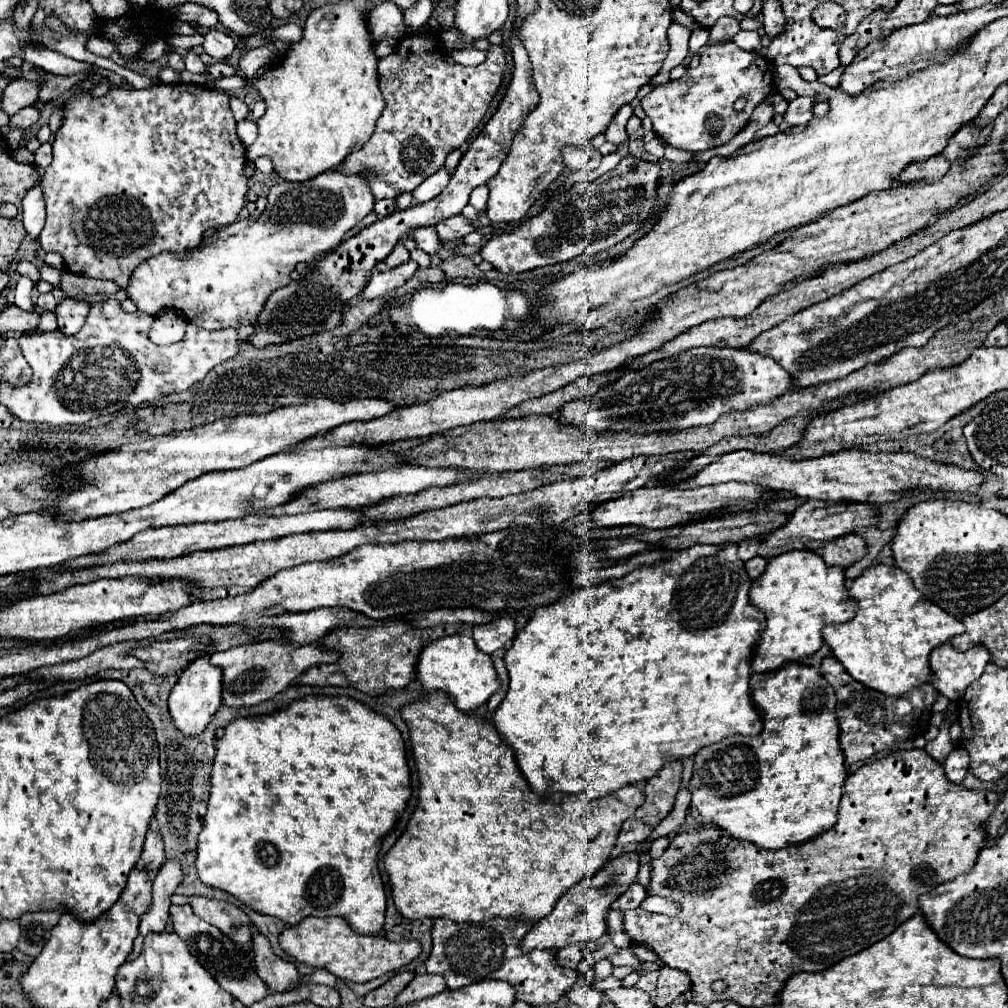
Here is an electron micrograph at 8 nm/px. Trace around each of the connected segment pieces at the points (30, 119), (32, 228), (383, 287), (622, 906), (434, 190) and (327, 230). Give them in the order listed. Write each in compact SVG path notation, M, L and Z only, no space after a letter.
M28 106L28 108L22 108L18 114L12 116L10 126L16 126L16 128L30 128L30 126L34 126L34 124L38 122L38 118L40 118L40 110Z
M34 186L32 190L28 190L28 194L24 196L24 202L22 202L24 228L32 240L38 240L42 226L44 226L44 218L46 218L46 212L44 212L42 190L40 190L40 186Z
M408 260L404 262L402 266L396 266L394 270L388 270L388 272L374 272L368 286L364 288L362 292L362 298L380 298L384 296L386 292L394 290L394 288L400 288L408 278L414 276L418 264L414 260Z
M638 882L630 884L630 888L614 902L612 910L628 910L628 908L638 908L642 904L642 900L646 898L646 890L644 886L640 886Z
M446 168L438 170L438 174L432 174L430 178L426 178L426 182L422 182L414 190L414 204L432 200L448 186L448 182L450 182L450 172Z
M330 170L306 182L280 182L270 190L268 206L258 218L246 218L220 228L194 250L178 254L166 252L142 262L130 276L124 292L140 312L154 316L154 324L150 328L150 340L154 344L174 344L174 310L186 314L192 324L204 330L240 328L242 324L254 324L258 310L264 308L268 296L276 288L282 288L290 282L290 272L296 268L296 264L316 260L318 256L332 252L344 234L374 210L374 202L376 198L368 188L366 176L362 174L350 176L338 170Z

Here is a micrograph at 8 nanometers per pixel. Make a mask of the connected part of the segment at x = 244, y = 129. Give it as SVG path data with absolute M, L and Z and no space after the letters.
M248 120L238 122L238 138L242 140L244 146L250 146L250 144L256 140L256 136L258 136L256 124L252 124L252 122L248 122Z

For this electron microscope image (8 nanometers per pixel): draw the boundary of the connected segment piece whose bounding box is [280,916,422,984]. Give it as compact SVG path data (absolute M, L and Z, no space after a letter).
M308 916L300 924L286 928L280 934L280 946L288 956L296 958L298 962L312 968L324 968L336 978L354 984L370 982L378 976L384 976L386 972L398 970L400 966L410 964L422 950L422 946L416 940L390 942L384 936L382 938L362 936L354 932L342 918L314 918L314 916Z

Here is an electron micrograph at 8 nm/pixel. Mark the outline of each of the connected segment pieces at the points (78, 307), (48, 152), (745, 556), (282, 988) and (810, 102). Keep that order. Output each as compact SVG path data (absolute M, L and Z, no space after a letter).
M72 298L62 300L54 310L58 320L58 330L62 334L76 334L82 328L88 316L88 310L90 310L90 304L86 304L84 300L72 300Z
M42 144L40 150L36 152L36 166L38 168L46 168L52 162L52 146L50 144Z
M756 538L742 540L742 544L738 544L738 558L742 558L742 562L748 562L750 558L756 556L758 548L760 548L760 542Z
M254 934L254 966L272 992L288 992L300 984L296 966L278 958L262 934Z
M796 98L794 102L790 102L786 114L784 114L784 122L788 122L790 126L796 124L806 124L812 118L812 108L814 108L816 100L814 98Z

